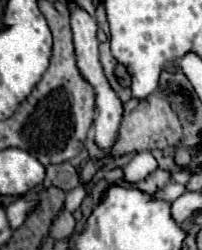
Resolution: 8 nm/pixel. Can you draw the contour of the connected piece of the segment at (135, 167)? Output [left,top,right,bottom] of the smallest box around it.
[124,151,158,183]

